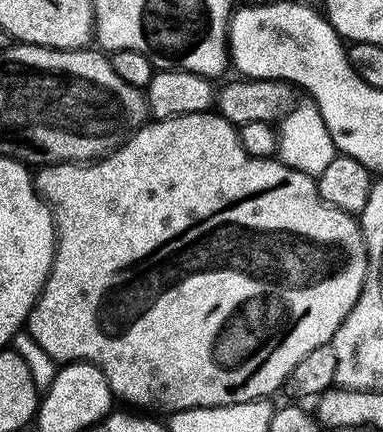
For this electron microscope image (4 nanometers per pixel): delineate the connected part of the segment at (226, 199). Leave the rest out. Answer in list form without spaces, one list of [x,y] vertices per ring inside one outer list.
[[[208,111],[206,113],[194,113],[193,115],[177,115],[176,117],[160,117],[148,120],[146,125],[135,130],[126,141],[120,144],[119,148],[112,149],[105,157],[100,157],[98,161],[88,161],[80,163],[78,161],[61,161],[58,163],[47,163],[42,166],[40,173],[34,174],[33,180],[35,188],[39,190],[39,196],[47,202],[47,208],[51,210],[51,218],[55,220],[55,258],[51,264],[51,270],[47,276],[47,281],[43,289],[39,292],[39,298],[35,301],[35,306],[31,309],[31,314],[27,317],[25,333],[35,340],[35,345],[47,357],[59,361],[55,363],[70,363],[72,361],[90,361],[105,375],[109,383],[112,394],[123,401],[128,401],[131,405],[140,405],[143,409],[156,409],[159,413],[170,415],[180,413],[186,409],[212,409],[213,407],[225,407],[226,405],[236,405],[237,403],[249,403],[250,401],[262,401],[270,398],[270,393],[275,393],[286,386],[289,379],[289,371],[309,355],[309,351],[322,345],[329,345],[335,337],[337,327],[349,315],[349,311],[357,303],[357,299],[363,290],[365,275],[367,274],[367,248],[363,231],[359,228],[359,222],[352,214],[332,209],[327,205],[319,194],[319,187],[316,178],[309,173],[302,173],[293,167],[284,165],[278,159],[268,159],[265,157],[254,157],[247,154],[240,137],[240,130],[228,121],[219,116],[218,112]]]

